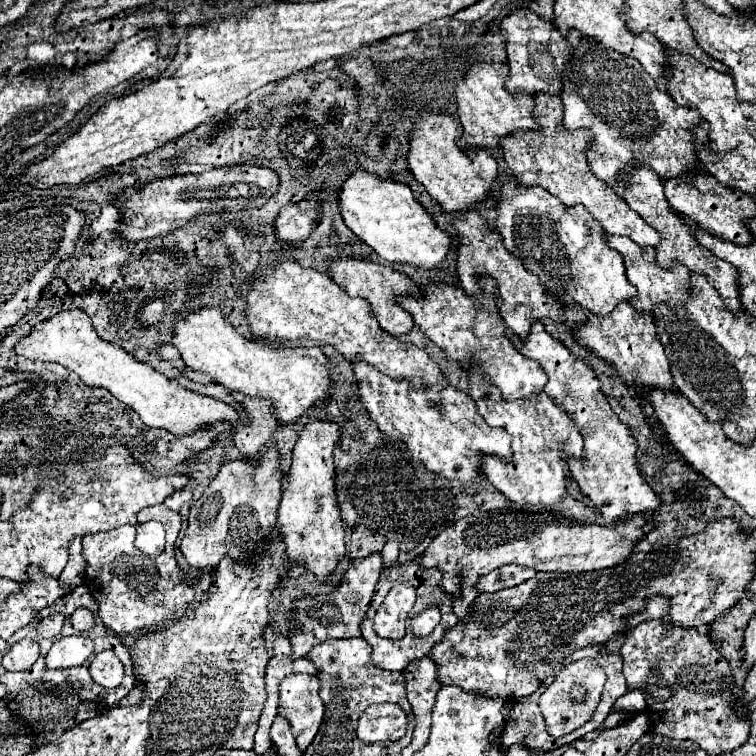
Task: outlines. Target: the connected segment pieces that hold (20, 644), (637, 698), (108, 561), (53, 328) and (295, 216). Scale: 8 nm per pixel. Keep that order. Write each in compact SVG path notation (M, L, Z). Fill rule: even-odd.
M25 637L25 639L17 641L17 643L5 653L5 657L3 657L3 667L5 667L7 671L25 671L25 669L29 669L29 667L37 661L37 657L39 657L39 645L37 645L33 639Z
M629 691L615 701L615 707L623 707L627 711L645 711L645 695L641 691Z
M161 503L161 505L153 505L139 511L141 523L151 521L151 519L163 523L167 531L167 547L159 557L147 557L145 553L140 553L135 549L133 545L135 527L119 527L107 533L89 533L87 537L83 537L83 557L87 561L83 579L91 597L99 605L97 615L101 617L105 627L109 627L115 633L135 633L135 631L147 631L151 627L163 627L179 619L194 603L195 590L185 581L183 571L175 559L175 539L181 531L181 515L177 511L171 511L165 503Z
M67 309L53 315L51 319L37 323L27 337L17 341L13 351L27 359L55 361L75 371L85 385L107 389L115 399L133 409L147 427L163 427L173 435L187 435L207 427L213 421L239 421L239 413L235 413L235 409L223 401L189 391L177 381L171 381L165 375L153 371L153 367L147 363L139 363L119 345L103 341L81 309Z
M313 197L283 207L275 221L275 233L279 243L285 245L303 243L309 237L311 229L317 225L317 219L319 219L319 203Z

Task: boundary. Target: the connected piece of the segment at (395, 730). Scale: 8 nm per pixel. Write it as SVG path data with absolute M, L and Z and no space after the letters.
M397 704L370 705L359 718L358 738L369 745L381 741L399 741L407 731L407 715Z

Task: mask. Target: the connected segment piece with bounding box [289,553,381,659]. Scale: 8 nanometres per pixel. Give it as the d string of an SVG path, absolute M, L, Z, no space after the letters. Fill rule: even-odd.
M371 553L363 561L355 561L343 575L343 581L337 587L331 585L319 585L315 583L307 595L295 599L291 603L291 617L293 623L289 631L291 641L291 659L299 659L301 651L307 651L327 639L349 639L349 637L361 637L359 625L365 617L365 611L375 595L375 585L379 581L381 573L381 553Z

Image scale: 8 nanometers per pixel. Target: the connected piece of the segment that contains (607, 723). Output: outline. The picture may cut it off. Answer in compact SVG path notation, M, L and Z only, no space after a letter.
M611 711L611 713L607 715L607 719L603 721L601 729L613 729L613 727L625 723L625 721L629 721L629 717L623 717L623 713L619 713L619 711Z

